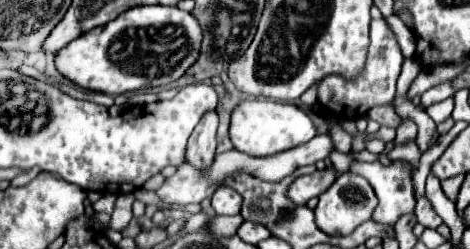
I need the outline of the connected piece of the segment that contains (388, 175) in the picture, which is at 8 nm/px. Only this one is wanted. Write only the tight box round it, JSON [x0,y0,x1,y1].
[348,160,416,226]

